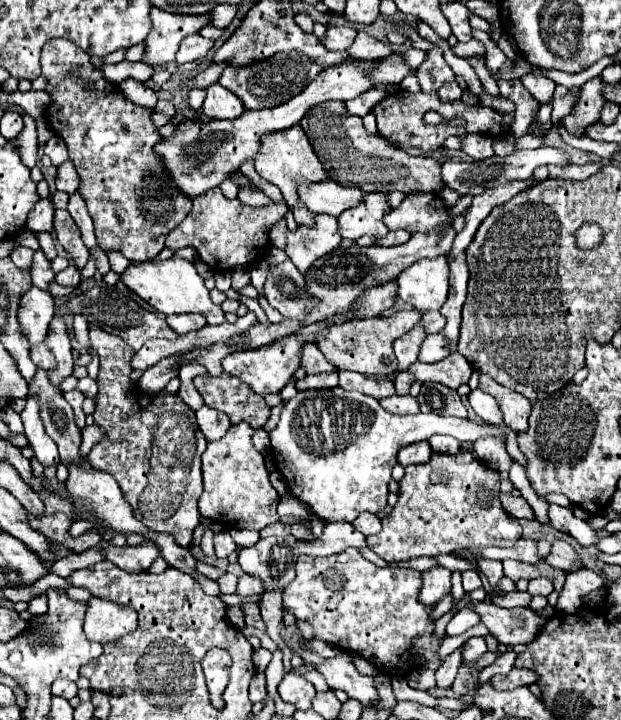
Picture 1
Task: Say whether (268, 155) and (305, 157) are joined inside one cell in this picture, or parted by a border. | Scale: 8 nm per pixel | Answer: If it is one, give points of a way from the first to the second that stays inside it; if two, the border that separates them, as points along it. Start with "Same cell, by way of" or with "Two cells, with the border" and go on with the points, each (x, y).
Same cell, by way of (286, 158)

